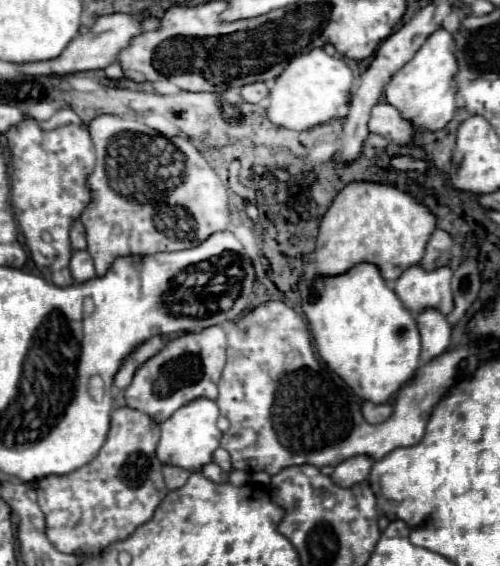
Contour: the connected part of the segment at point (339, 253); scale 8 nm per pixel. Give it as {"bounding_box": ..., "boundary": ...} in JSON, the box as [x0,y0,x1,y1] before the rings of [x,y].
{"bounding_box":[314,182,436,280],"boundary":[[[350,182],[336,194],[320,222],[314,268],[322,276],[336,276],[358,262],[372,262],[386,280],[396,280],[406,268],[422,260],[436,220],[432,210],[410,192],[380,182]]]}

